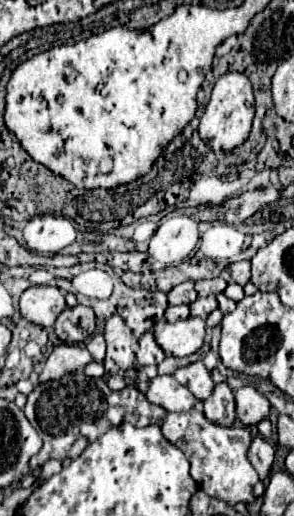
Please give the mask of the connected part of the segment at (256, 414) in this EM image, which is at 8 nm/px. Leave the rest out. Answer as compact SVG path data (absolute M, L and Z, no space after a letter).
M252 386L236 390L236 416L244 426L254 426L268 418L270 402Z

